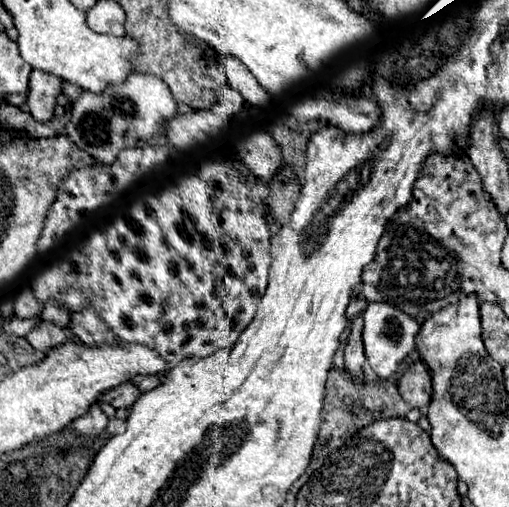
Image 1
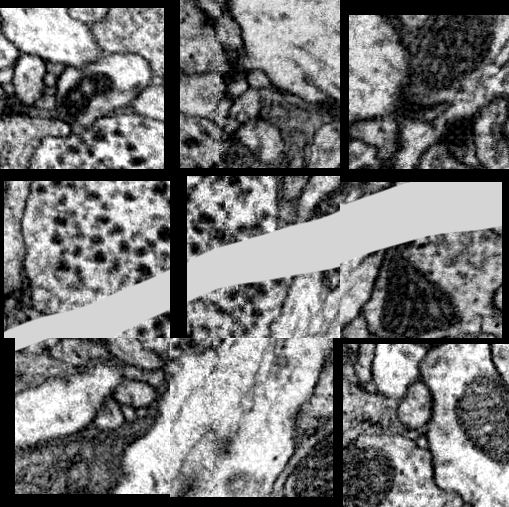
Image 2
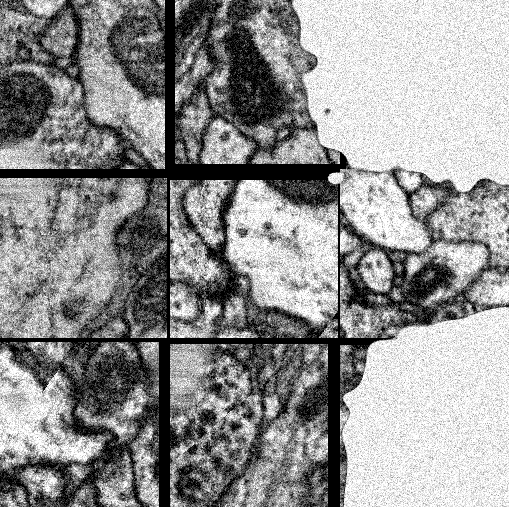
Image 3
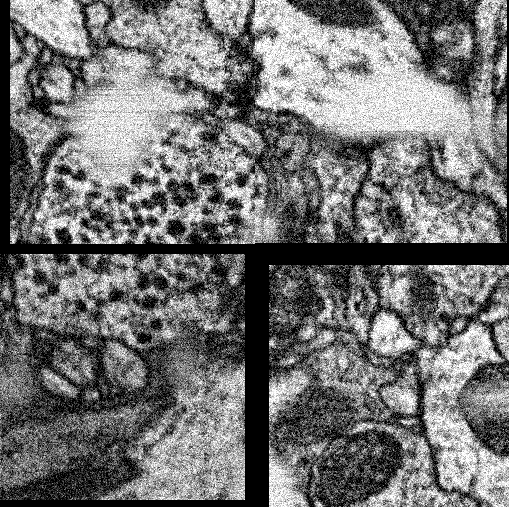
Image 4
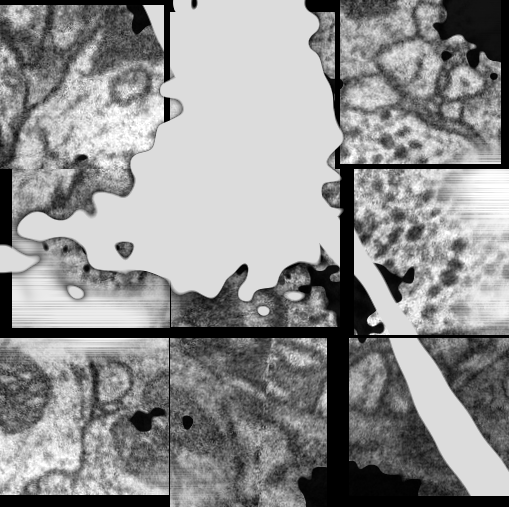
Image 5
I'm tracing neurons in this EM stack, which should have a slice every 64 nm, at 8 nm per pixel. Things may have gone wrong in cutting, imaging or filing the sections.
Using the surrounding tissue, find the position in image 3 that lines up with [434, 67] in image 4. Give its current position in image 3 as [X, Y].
[94, 409]

